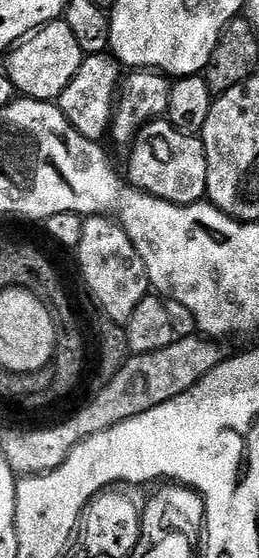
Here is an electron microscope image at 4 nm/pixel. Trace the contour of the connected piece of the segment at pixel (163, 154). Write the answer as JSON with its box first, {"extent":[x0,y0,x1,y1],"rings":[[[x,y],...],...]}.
{"extent":[130,119,208,205],"rings":[[[166,119],[142,126],[130,153],[130,177],[137,188],[177,205],[197,205],[206,197],[208,163],[201,136],[181,133]]]}

